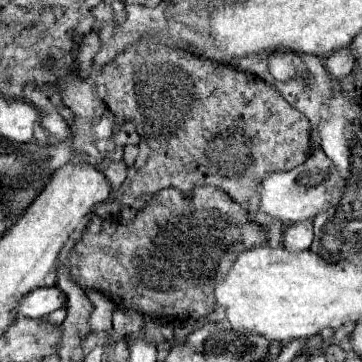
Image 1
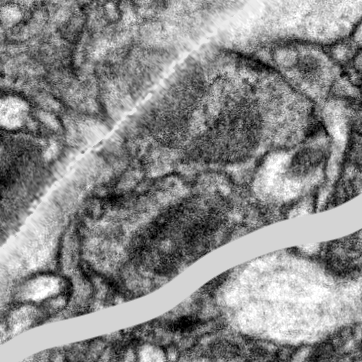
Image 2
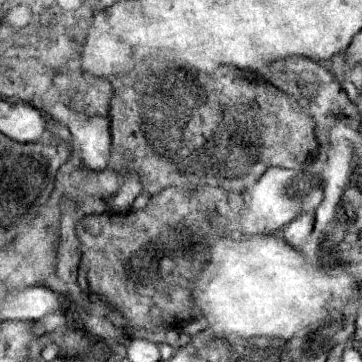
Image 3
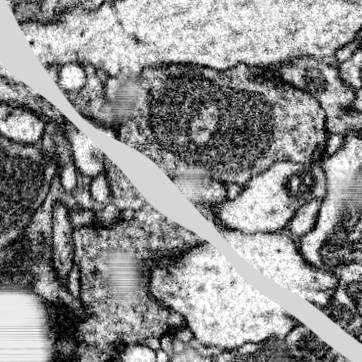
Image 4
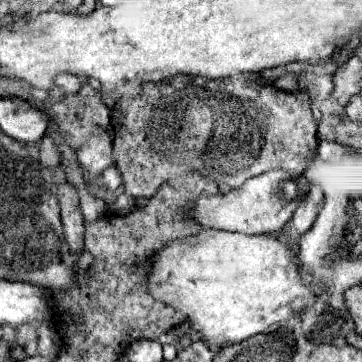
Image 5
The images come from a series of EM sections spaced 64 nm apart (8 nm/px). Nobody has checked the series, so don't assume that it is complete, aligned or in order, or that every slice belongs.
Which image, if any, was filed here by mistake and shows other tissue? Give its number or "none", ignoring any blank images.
none

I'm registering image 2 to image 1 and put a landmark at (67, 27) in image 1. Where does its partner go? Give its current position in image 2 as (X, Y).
(59, 25)

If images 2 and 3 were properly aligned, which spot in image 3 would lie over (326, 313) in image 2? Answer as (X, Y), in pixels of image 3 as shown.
(316, 304)

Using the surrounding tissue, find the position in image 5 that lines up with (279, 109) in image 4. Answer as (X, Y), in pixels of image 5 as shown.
(271, 116)

